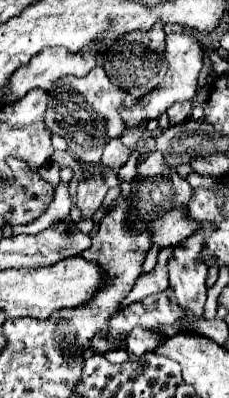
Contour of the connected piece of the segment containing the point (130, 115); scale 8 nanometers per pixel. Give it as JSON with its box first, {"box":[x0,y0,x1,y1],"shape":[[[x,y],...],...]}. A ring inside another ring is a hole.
{"box":[122,32,206,128],"shape":[[[182,32],[182,34],[168,34],[166,36],[166,60],[168,60],[168,72],[164,82],[154,88],[148,96],[144,96],[144,100],[148,100],[148,106],[142,108],[142,104],[138,102],[138,106],[134,110],[122,110],[122,118],[128,124],[128,128],[136,128],[140,126],[142,120],[152,120],[158,118],[162,112],[168,110],[170,104],[174,102],[186,102],[192,100],[196,96],[196,84],[198,84],[198,74],[202,70],[202,62],[204,62],[204,54],[206,48],[196,40],[196,36],[192,32]]]}

